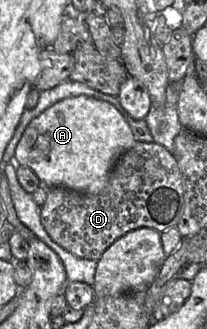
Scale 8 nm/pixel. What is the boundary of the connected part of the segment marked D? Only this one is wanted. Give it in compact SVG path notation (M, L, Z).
M137 142L127 150L116 162L113 167L108 184L106 188L97 195L83 194L76 191L66 189L64 187L50 187L47 188L47 197L44 204L41 206L41 223L45 228L46 232L61 247L63 247L68 252L71 252L77 257L89 260L98 261L105 250L111 246L118 238L122 237L126 233L141 228L147 227L157 230L158 232L164 232L165 230L174 227L178 224L184 207L184 188L183 188L183 177L180 169L178 167L177 161L174 156L162 145L155 142Z

